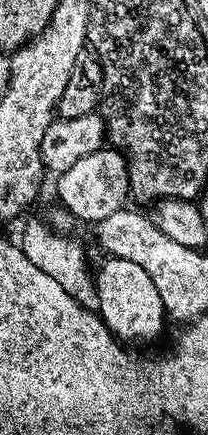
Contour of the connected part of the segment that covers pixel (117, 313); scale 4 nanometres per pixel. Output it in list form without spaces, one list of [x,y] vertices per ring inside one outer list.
[[[113,257],[105,261],[107,263],[96,271],[98,314],[102,316],[110,332],[123,344],[152,342],[161,333],[162,326],[168,323],[160,293],[156,293],[156,285],[152,285],[152,277],[148,277],[148,273],[144,273],[144,269],[140,269],[140,265],[135,265],[132,261]]]

